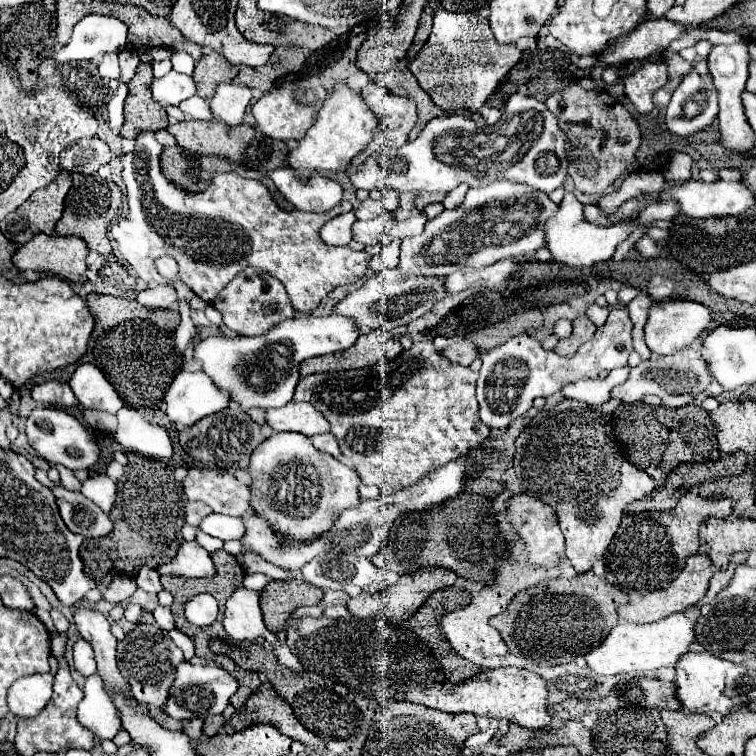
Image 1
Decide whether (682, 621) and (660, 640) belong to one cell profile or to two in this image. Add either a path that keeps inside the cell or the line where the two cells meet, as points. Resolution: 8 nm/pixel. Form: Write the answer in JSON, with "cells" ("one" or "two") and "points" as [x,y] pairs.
{"cells":"one","points":[[672,636]]}

